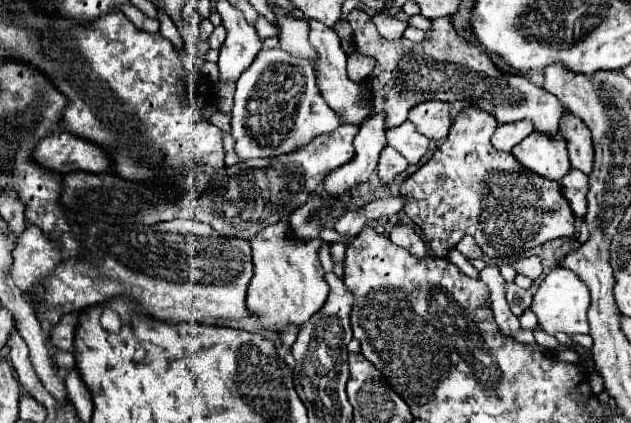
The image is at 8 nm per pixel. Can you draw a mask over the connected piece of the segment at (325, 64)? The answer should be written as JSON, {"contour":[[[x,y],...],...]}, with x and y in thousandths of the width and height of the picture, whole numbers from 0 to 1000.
{"contour":[[[487,47],[490,52],[490,104],[502,118],[506,137],[502,137],[502,156],[499,161],[499,184],[502,184],[502,208],[506,208],[506,222],[512,227],[512,236],[540,270],[540,284],[547,293],[563,293],[569,298],[588,265],[591,255],[588,251],[578,251],[572,255],[566,241],[572,236],[572,203],[566,194],[556,194],[550,184],[550,170],[547,170],[547,147],[550,147],[550,132],[547,123],[540,118],[537,109],[537,90],[534,90],[534,76],[528,66],[518,66],[515,57],[509,52],[499,52],[499,47]]]}

